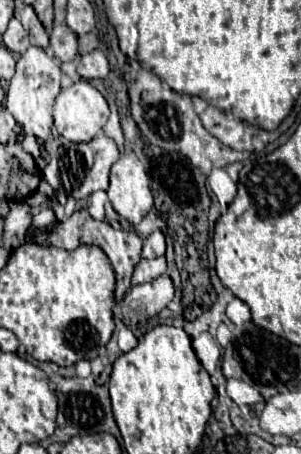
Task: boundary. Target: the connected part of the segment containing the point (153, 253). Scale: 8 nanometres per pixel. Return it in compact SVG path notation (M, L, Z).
M153 231L143 243L143 259L155 259L165 255L165 237L161 231Z

